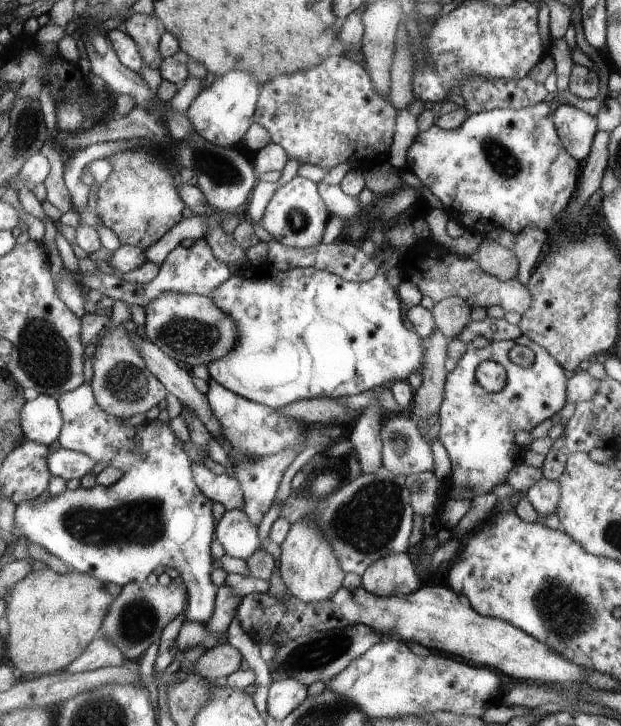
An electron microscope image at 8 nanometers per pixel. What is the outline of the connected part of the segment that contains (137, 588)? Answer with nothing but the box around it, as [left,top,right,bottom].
[98,579,189,661]

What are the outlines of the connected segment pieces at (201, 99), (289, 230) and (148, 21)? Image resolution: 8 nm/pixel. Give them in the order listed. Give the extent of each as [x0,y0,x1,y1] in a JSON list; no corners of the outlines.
[[187,72,260,148],[258,176,330,248],[121,12,165,70]]

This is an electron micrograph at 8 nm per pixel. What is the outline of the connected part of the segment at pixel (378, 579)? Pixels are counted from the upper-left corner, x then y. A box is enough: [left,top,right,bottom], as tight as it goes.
[361,553,422,597]

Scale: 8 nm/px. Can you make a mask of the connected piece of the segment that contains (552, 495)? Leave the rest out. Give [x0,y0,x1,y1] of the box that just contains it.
[526,477,560,523]

